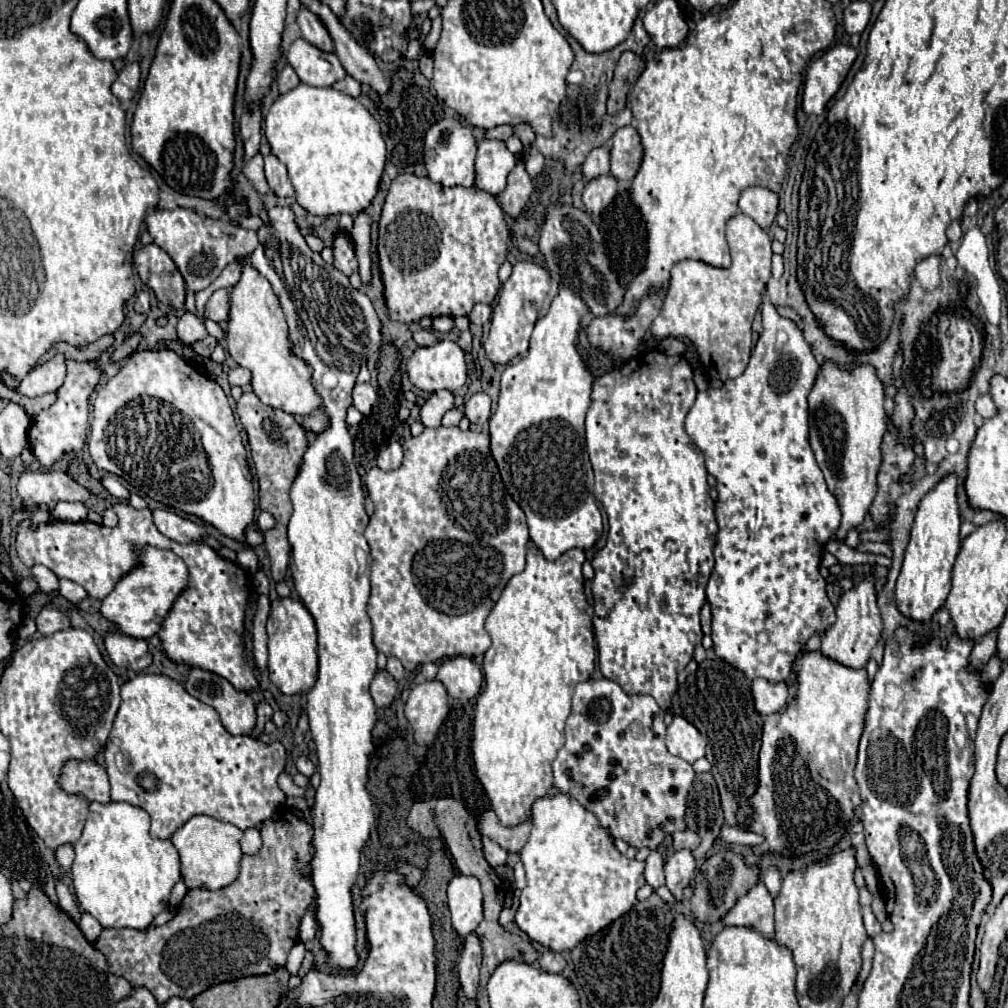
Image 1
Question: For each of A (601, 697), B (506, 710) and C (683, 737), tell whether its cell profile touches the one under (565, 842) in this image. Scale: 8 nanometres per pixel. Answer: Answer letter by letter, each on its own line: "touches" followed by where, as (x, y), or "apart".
A: touches (588, 811)
B: touches (534, 801)
C: apart

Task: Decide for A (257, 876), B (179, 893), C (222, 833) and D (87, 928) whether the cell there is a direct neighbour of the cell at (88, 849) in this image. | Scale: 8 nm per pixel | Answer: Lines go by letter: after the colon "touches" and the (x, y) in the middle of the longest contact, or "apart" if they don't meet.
A: touches (124, 927)
B: touches (171, 891)
C: touches (178, 855)
D: touches (94, 917)

